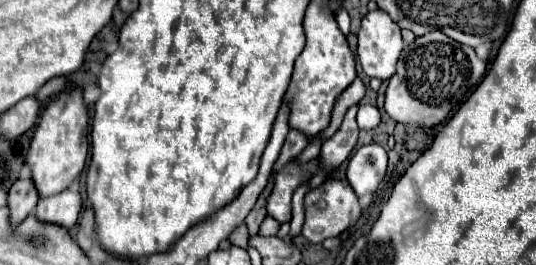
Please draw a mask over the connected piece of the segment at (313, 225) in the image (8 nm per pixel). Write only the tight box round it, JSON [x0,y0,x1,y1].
[302,179,362,243]

